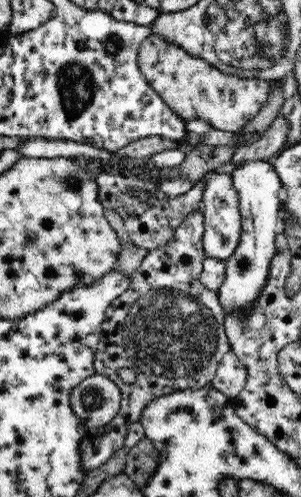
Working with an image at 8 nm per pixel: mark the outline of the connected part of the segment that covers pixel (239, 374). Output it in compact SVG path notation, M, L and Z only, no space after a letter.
M230 350L218 363L212 386L229 398L235 398L244 389L247 371L238 356Z

